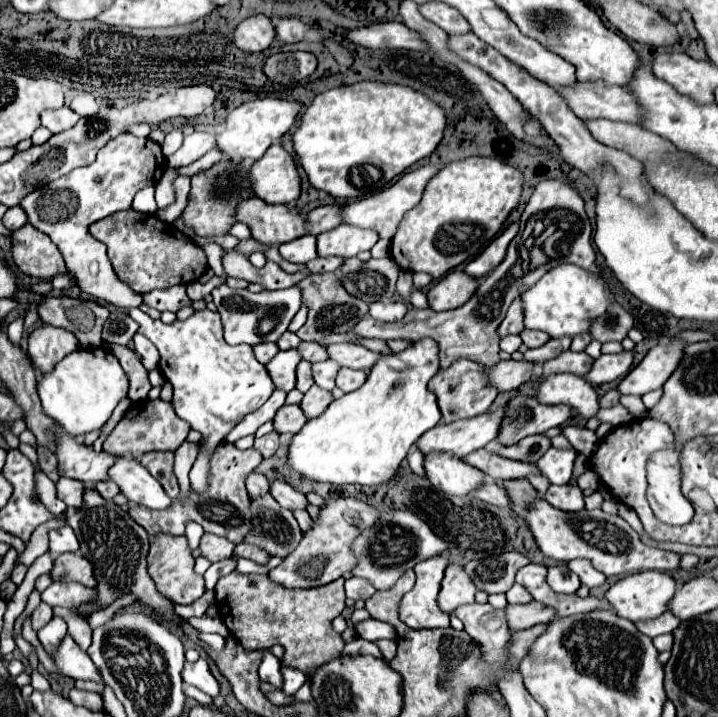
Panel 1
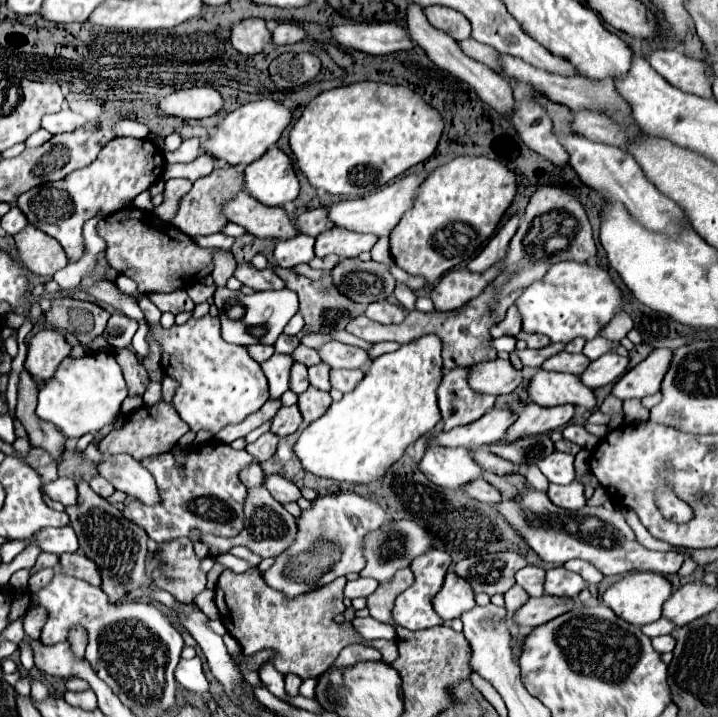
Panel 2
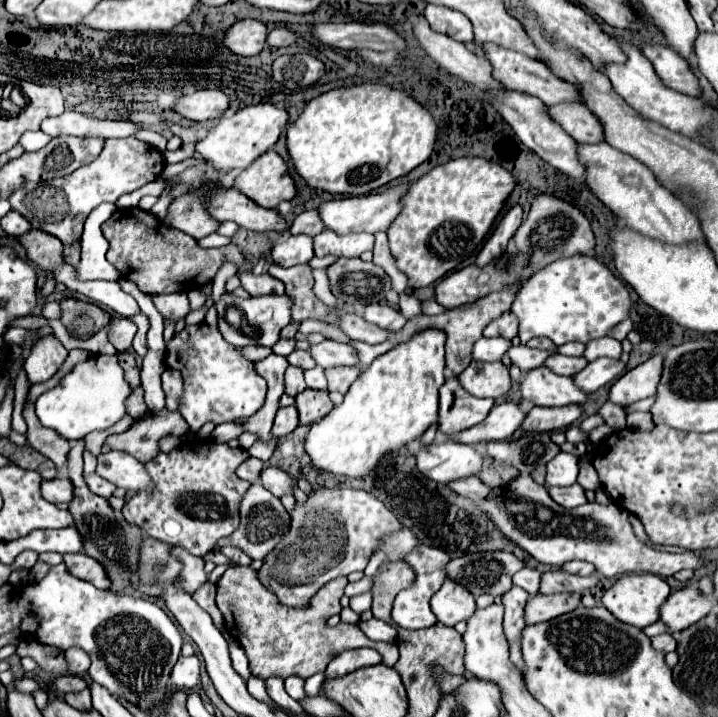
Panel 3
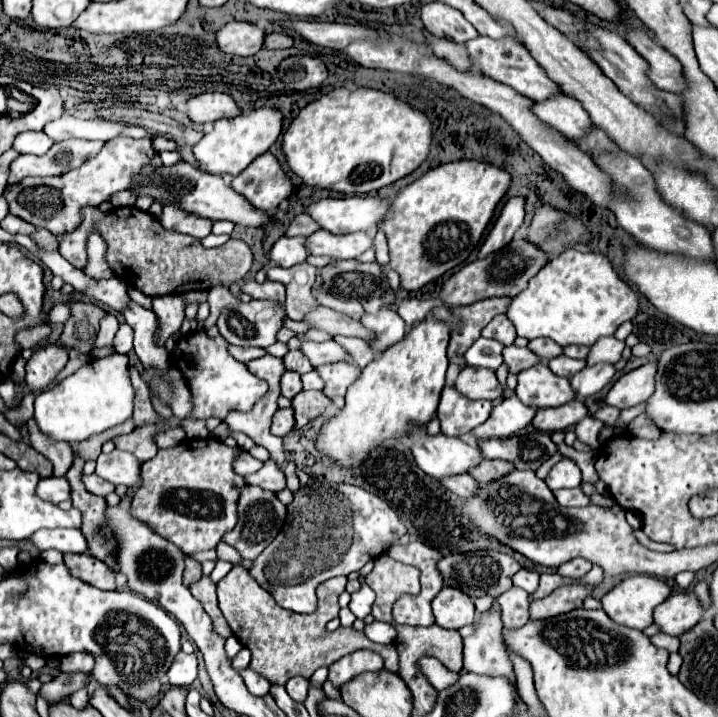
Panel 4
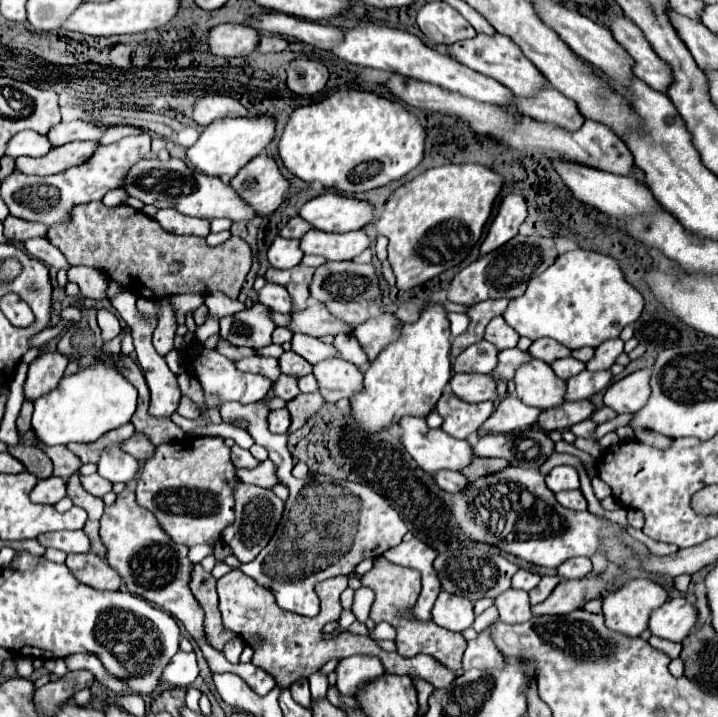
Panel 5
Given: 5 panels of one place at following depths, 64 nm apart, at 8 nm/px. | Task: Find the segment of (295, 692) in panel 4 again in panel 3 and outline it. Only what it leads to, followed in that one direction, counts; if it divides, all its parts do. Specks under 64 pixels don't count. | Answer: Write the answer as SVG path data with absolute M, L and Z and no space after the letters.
M290 676L284 680L286 682L286 692L294 698L294 700L300 700L304 698L304 680L300 676Z

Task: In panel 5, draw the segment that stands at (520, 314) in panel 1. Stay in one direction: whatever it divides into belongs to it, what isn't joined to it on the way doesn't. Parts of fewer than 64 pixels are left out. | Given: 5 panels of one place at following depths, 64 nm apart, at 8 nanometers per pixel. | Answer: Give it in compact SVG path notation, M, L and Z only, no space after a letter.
M496 316L496 318L486 326L486 334L484 334L484 338L486 338L488 342L496 344L498 350L514 348L516 342L518 342L518 334L516 334L516 330L510 328L502 316Z

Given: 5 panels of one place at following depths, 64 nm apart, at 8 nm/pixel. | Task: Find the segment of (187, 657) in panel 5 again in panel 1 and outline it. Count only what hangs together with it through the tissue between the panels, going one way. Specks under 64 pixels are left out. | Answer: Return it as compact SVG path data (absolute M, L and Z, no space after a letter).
M198 660L198 662L186 662L184 666L184 672L182 672L182 678L186 684L192 684L204 692L208 692L210 696L218 696L220 694L220 682L212 676L210 672L210 666L208 666L208 660Z

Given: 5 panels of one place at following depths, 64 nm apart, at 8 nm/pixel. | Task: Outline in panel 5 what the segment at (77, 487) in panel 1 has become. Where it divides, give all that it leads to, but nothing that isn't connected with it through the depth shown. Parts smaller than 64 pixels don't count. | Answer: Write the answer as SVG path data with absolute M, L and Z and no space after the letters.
M50 476L46 480L38 480L30 498L40 504L56 504L62 498L66 498L66 480L56 478L56 476Z

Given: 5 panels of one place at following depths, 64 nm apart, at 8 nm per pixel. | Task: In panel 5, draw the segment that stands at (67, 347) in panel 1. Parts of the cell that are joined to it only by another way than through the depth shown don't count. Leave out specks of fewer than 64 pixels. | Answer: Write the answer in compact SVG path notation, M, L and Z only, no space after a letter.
M42 352L30 366L24 384L26 400L36 400L58 386L64 376L68 358L60 352Z

